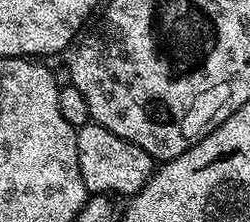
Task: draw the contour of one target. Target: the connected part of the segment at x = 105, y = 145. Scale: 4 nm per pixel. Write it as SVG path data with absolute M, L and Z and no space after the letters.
M89 121L75 131L77 136L77 164L81 172L81 180L91 194L127 194L133 196L151 179L157 169L156 159L149 156L137 144L129 144L121 136L113 136L109 128L101 128L101 124Z

